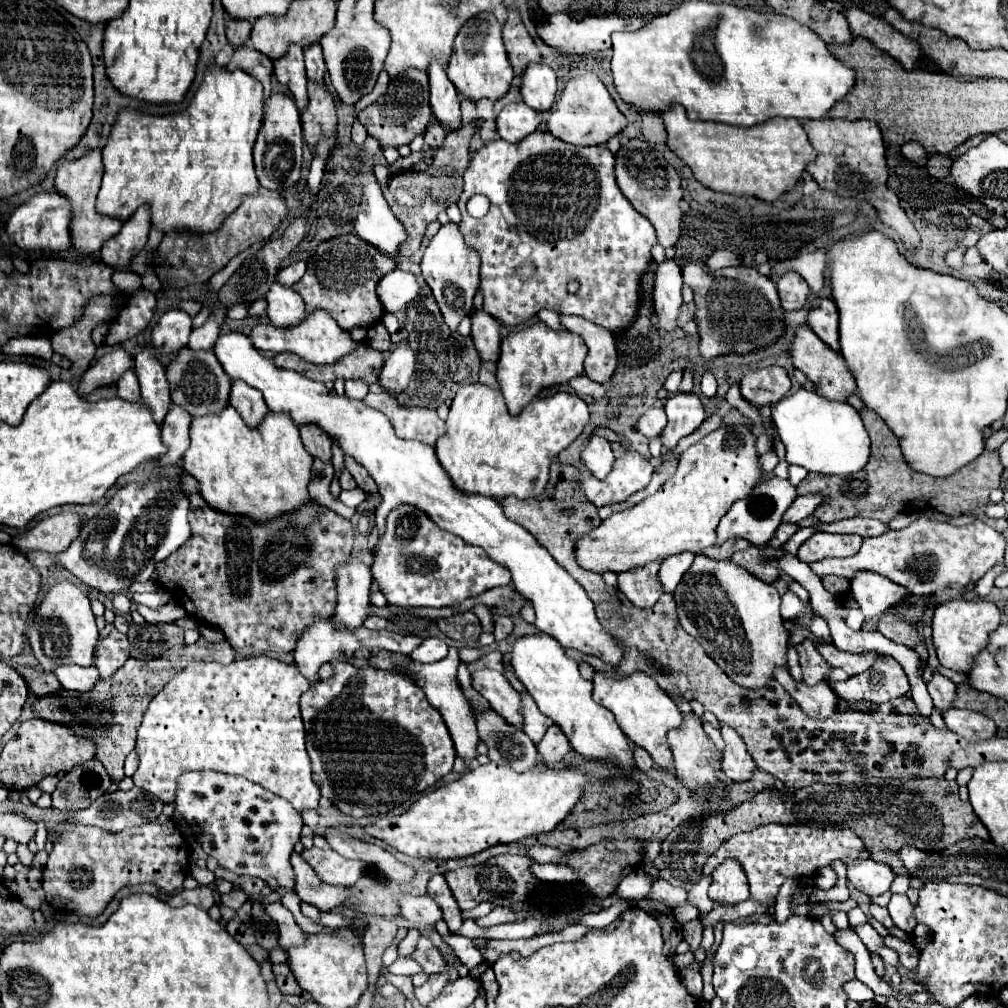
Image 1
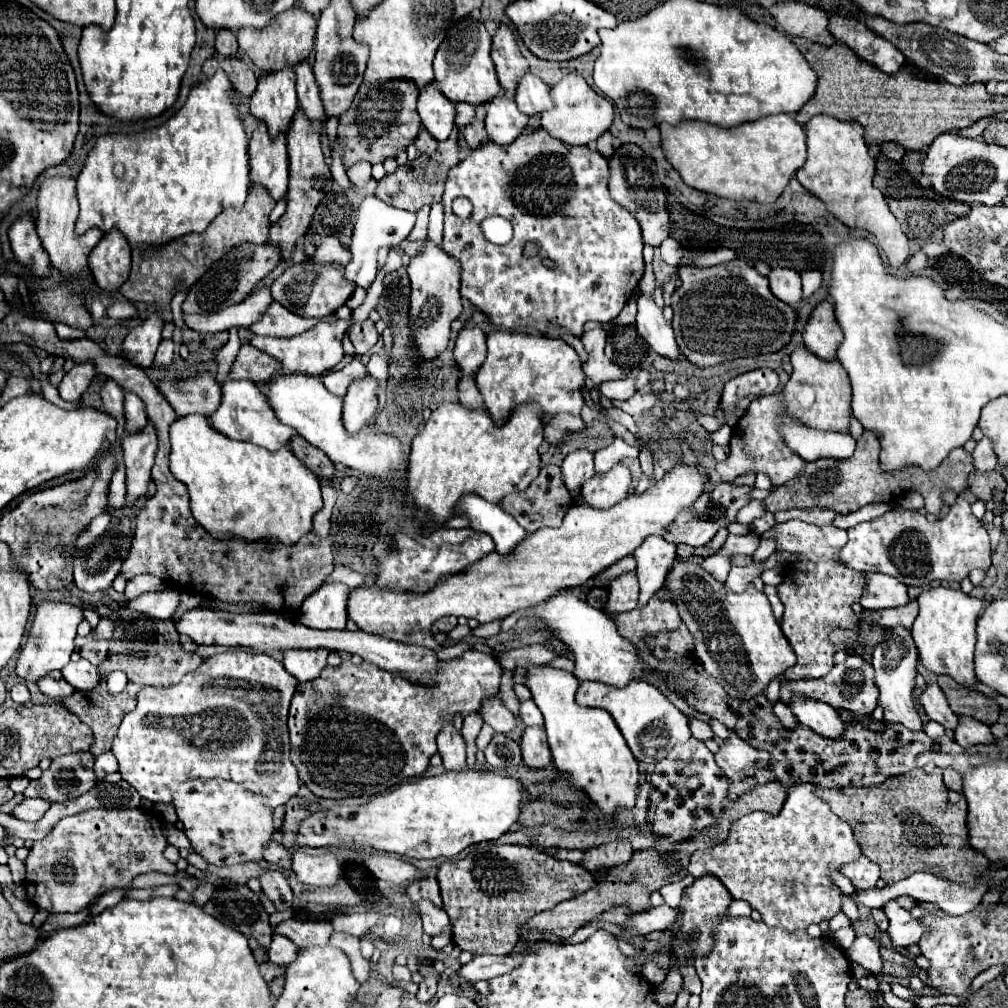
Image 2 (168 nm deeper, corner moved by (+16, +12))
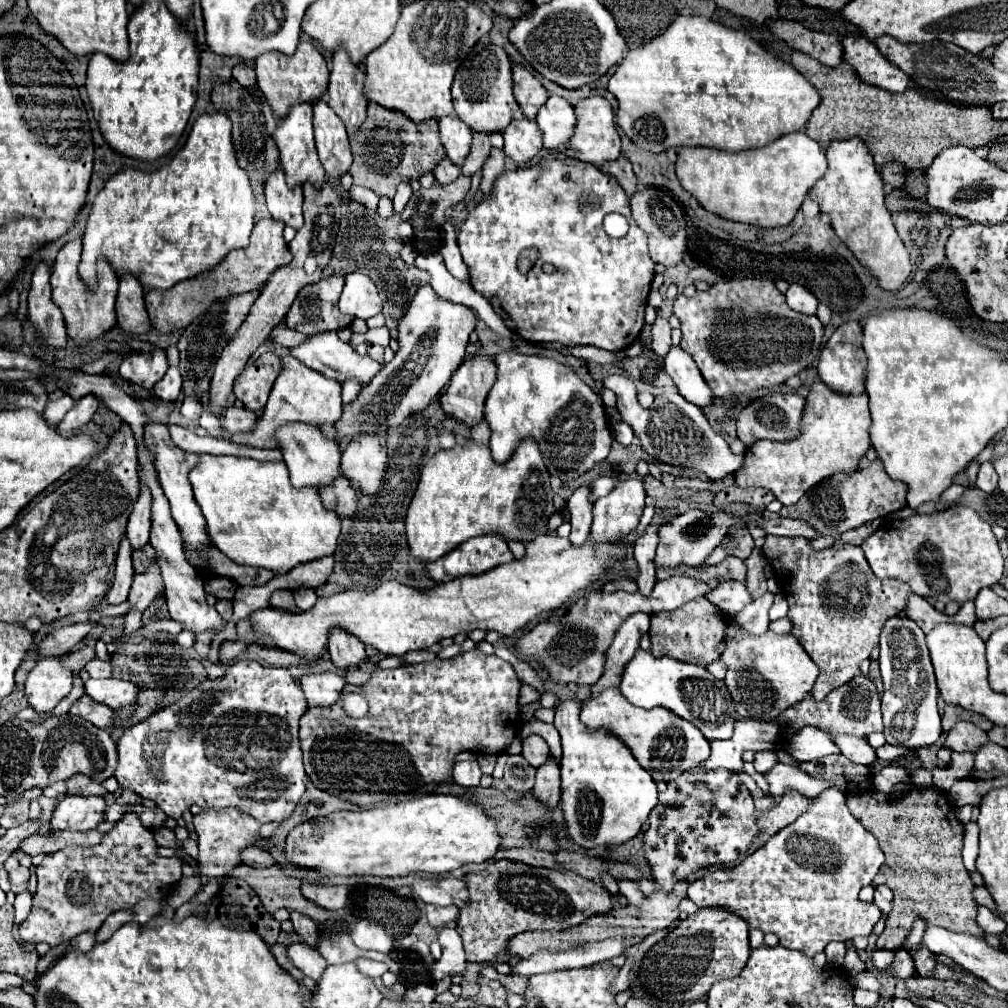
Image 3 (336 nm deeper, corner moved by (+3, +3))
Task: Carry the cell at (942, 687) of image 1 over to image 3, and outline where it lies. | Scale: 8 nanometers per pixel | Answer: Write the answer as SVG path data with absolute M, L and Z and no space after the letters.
M959 721L945 737L943 747L947 747L949 751L957 751L957 753L977 753L977 747L983 747L985 743L989 743L989 737L985 731L981 731L977 725L967 723L967 721Z

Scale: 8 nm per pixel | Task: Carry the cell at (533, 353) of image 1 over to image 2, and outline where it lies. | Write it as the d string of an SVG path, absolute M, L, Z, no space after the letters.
M500 332L488 334L488 358L476 372L476 384L484 396L484 406L492 418L502 424L514 406L538 402L544 414L544 438L558 444L566 432L582 430L580 410L584 406L580 390L584 388L584 372L576 350L564 340L550 340L542 334Z

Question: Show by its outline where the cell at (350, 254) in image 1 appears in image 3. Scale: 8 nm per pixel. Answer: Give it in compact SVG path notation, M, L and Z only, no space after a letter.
M327 277L315 285L307 285L299 291L289 313L285 315L287 327L305 335L317 335L325 331L339 331L353 323L339 311L339 295L343 291L343 277Z

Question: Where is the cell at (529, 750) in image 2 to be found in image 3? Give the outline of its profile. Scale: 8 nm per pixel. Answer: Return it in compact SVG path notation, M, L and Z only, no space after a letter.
M549 759L545 765L537 769L533 797L547 809L555 809L559 805L561 795L561 779L559 779L559 765L555 759Z

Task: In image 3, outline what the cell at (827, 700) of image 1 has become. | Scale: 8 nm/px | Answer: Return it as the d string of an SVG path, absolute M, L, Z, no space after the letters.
M839 735L839 737L833 737L833 741L849 761L859 765L869 765L869 767L877 763L877 755L873 747L867 743L867 739L853 737L853 735Z

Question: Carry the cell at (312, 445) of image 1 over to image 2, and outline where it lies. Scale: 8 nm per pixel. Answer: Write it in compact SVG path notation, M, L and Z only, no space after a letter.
M298 434L292 436L290 440L290 450L296 454L298 460L302 460L316 476L320 478L332 478L334 476L334 464L332 460L316 446L312 446L310 442L304 442L304 438L300 438Z

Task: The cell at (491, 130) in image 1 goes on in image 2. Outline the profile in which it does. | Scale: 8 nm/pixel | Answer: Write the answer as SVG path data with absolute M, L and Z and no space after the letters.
M474 118L466 128L464 128L464 140L470 148L478 148L482 142L488 140L486 136L486 128L484 128L484 122L480 122L478 118Z

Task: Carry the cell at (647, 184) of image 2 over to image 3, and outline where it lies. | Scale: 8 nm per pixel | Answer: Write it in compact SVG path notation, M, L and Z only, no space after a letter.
M647 187L631 197L631 211L635 223L647 233L651 259L665 267L675 267L677 263L681 263L687 251L687 227L685 227L685 213L681 205L673 199L673 195L657 187Z

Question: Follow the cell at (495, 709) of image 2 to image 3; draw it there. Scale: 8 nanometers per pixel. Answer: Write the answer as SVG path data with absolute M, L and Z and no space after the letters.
M529 735L523 741L523 753L521 753L529 765L533 765L535 769L541 767L541 763L547 763L547 759L551 757L549 753L549 745L539 737L539 735Z

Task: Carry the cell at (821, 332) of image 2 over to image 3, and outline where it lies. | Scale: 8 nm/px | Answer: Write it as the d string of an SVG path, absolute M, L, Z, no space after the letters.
M847 321L841 325L825 343L817 363L819 379L833 391L843 395L863 395L865 393L865 351L861 347L861 325L857 321Z

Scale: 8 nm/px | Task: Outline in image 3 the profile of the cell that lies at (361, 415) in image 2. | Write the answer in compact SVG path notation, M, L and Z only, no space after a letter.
M359 435L341 457L341 473L363 495L375 495L381 489L387 463L385 435Z

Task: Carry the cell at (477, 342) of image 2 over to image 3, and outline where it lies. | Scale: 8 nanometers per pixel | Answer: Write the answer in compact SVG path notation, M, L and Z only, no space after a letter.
M477 357L477 359L465 359L461 363L461 367L453 373L447 389L443 391L443 395L439 397L439 405L441 405L441 411L455 419L455 421L461 421L469 427L477 425L481 419L483 419L483 407L485 407L485 399L487 399L487 393L491 391L493 383L495 383L495 377L497 377L497 367L495 367L495 361L487 359L487 357Z

